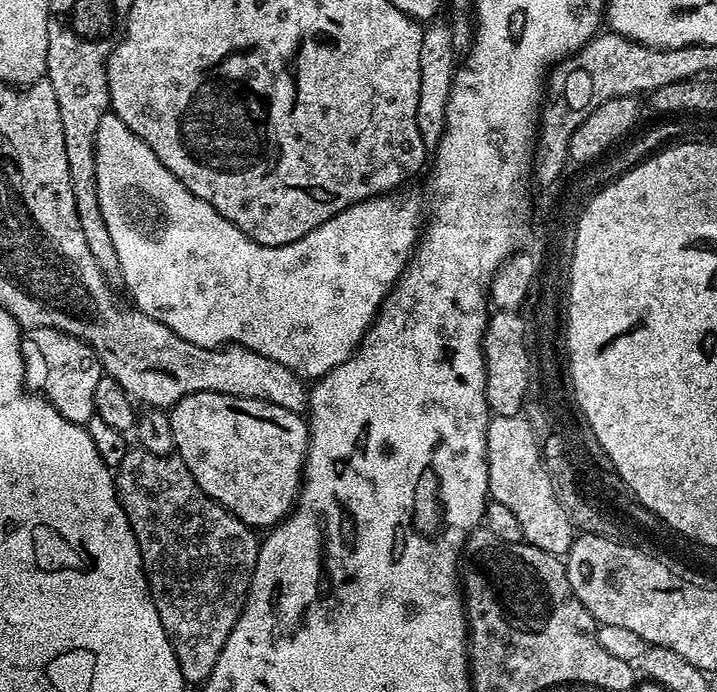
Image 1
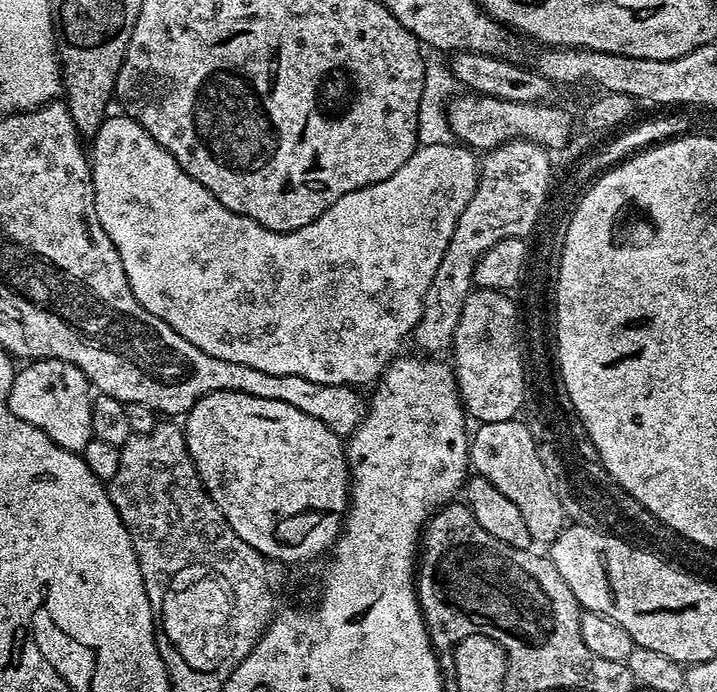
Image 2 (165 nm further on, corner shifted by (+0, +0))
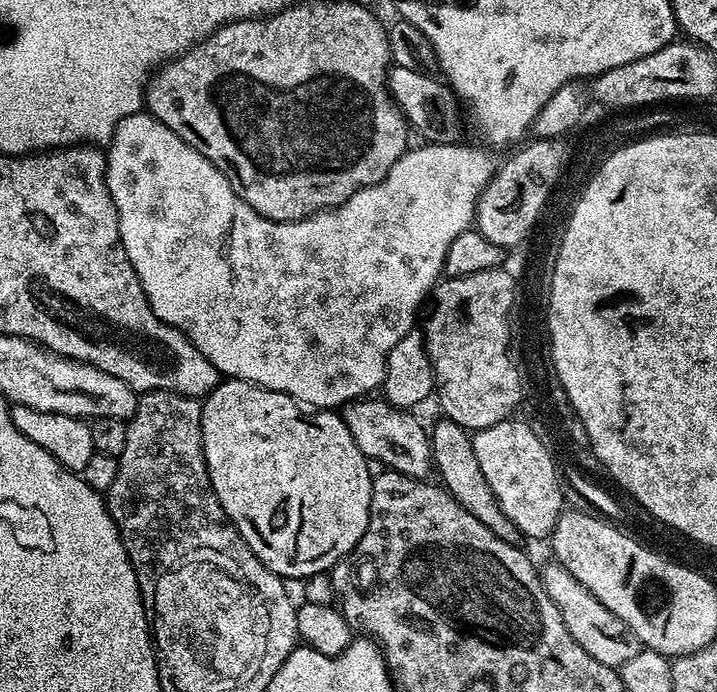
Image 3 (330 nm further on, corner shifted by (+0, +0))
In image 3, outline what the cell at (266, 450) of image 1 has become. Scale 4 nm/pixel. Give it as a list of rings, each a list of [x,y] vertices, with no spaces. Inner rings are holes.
[[[225,379],[216,385],[207,396],[203,397],[200,406],[200,429],[202,430],[202,446],[204,447],[204,461],[210,474],[210,482],[218,502],[224,507],[224,512],[233,526],[240,531],[240,537],[254,550],[254,554],[263,564],[281,578],[289,581],[300,580],[303,576],[316,576],[319,572],[327,573],[336,567],[359,545],[362,534],[368,525],[370,502],[372,501],[373,469],[368,457],[358,450],[350,430],[346,426],[343,415],[332,410],[305,410],[291,396],[284,392],[275,392],[245,380]]]

